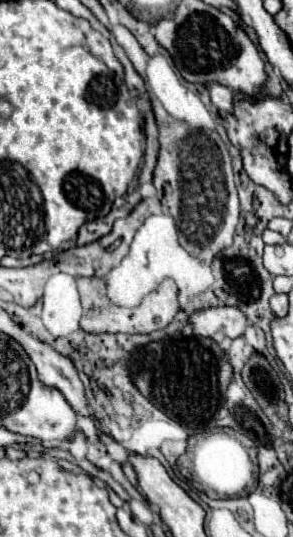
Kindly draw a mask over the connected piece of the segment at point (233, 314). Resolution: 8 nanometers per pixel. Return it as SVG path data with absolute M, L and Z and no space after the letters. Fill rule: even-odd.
M216 306L216 308L202 308L190 316L190 324L196 336L212 338L222 342L224 338L238 338L246 330L246 316L238 308L230 306Z

